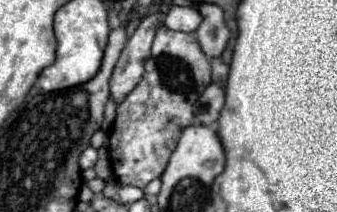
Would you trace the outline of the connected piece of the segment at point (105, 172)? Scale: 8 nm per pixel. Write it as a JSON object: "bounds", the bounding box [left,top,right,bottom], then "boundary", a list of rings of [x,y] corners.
{"bounds":[94,147,112,181],"boundary":[[[106,147],[98,149],[98,161],[94,165],[94,171],[96,171],[96,177],[108,181],[112,177],[112,169],[110,169],[110,161],[108,161],[108,151]]]}

